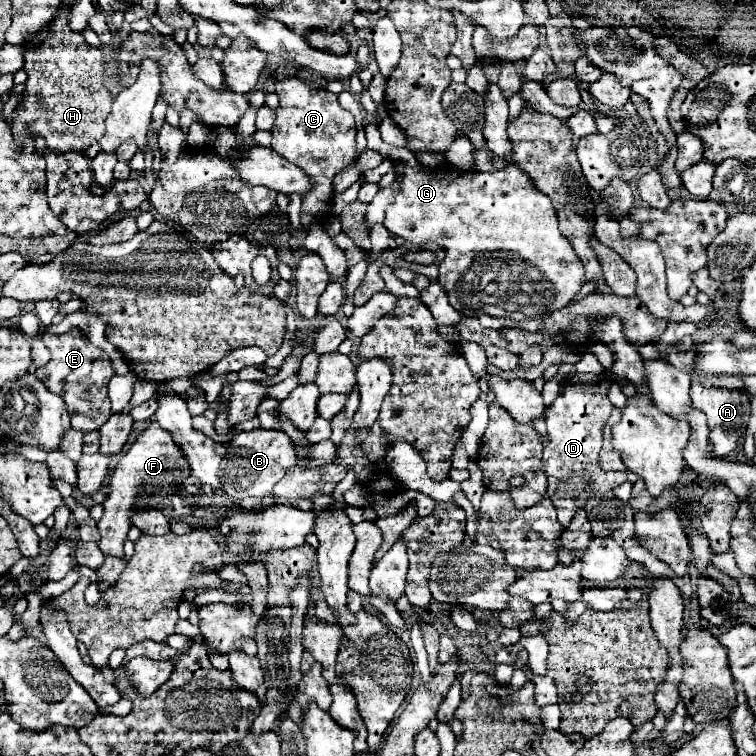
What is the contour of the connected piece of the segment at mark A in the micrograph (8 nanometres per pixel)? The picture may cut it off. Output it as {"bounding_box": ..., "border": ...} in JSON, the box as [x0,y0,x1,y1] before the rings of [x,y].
{"bounding_box":[691,385,751,459],"border":[[[693,385],[691,387],[691,401],[693,407],[701,409],[707,415],[707,425],[709,425],[709,439],[713,443],[711,455],[717,459],[723,459],[729,455],[737,445],[739,437],[745,433],[751,407],[749,407],[749,397],[741,391],[727,391],[727,389],[715,389],[715,387],[703,387],[703,385]]]}

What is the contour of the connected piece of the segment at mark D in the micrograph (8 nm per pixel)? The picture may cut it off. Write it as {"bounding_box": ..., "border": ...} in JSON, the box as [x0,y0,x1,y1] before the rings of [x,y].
{"bounding_box":[541,373,627,527],"border":[[[576,373],[565,382],[561,395],[545,411],[547,421],[547,443],[541,455],[543,471],[549,481],[547,495],[553,501],[559,523],[567,527],[577,509],[585,507],[587,499],[615,489],[627,481],[627,475],[619,471],[603,471],[599,467],[599,451],[603,445],[603,425],[613,411],[611,401],[607,399],[609,375],[601,373]]]}

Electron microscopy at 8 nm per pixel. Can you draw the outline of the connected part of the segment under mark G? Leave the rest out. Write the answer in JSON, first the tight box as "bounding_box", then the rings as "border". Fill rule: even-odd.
{"bounding_box":[383,165,583,331],"border":[[[507,165],[503,171],[415,171],[405,167],[405,177],[395,201],[385,211],[383,225],[395,235],[409,243],[437,243],[445,251],[443,263],[439,263],[439,283],[445,289],[449,303],[465,317],[477,315],[483,327],[503,329],[521,327],[535,331],[543,317],[551,315],[555,309],[563,309],[583,287],[583,265],[575,255],[569,239],[559,231],[557,215],[551,199],[535,189],[529,177],[515,165]],[[523,263],[533,267],[531,277],[523,275]],[[491,297],[499,297],[499,303],[513,303],[517,311],[529,305],[537,307],[537,315],[525,315],[523,321],[513,321],[511,317],[491,317],[485,313],[487,305],[493,305]]]}

